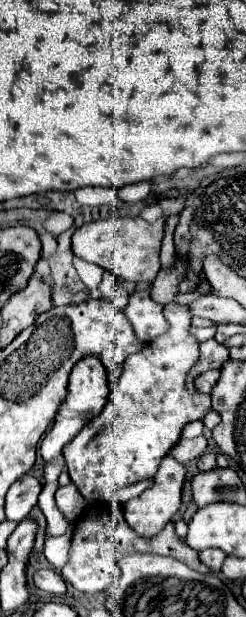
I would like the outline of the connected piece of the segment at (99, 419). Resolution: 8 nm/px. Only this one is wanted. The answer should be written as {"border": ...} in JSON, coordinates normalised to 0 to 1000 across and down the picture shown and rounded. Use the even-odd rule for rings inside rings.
{"border":[[[667,494],[675,517],[691,524],[691,533],[675,543],[634,546],[610,553],[569,572],[545,572],[512,582],[504,588],[504,605],[488,611],[488,621],[455,630],[447,647],[431,660],[415,663],[407,673],[390,673],[252,731],[285,780],[317,789],[325,802],[350,809],[362,817],[407,814],[407,796],[419,789],[512,789],[528,783],[626,776],[650,747],[683,737],[683,731],[715,721],[732,712],[740,692],[772,682],[829,679],[829,673],[854,666],[854,640],[813,640],[805,634],[764,637],[748,614],[756,605],[789,595],[805,582],[805,553],[797,546],[772,543],[772,517],[780,507],[764,504],[756,494]]]}

